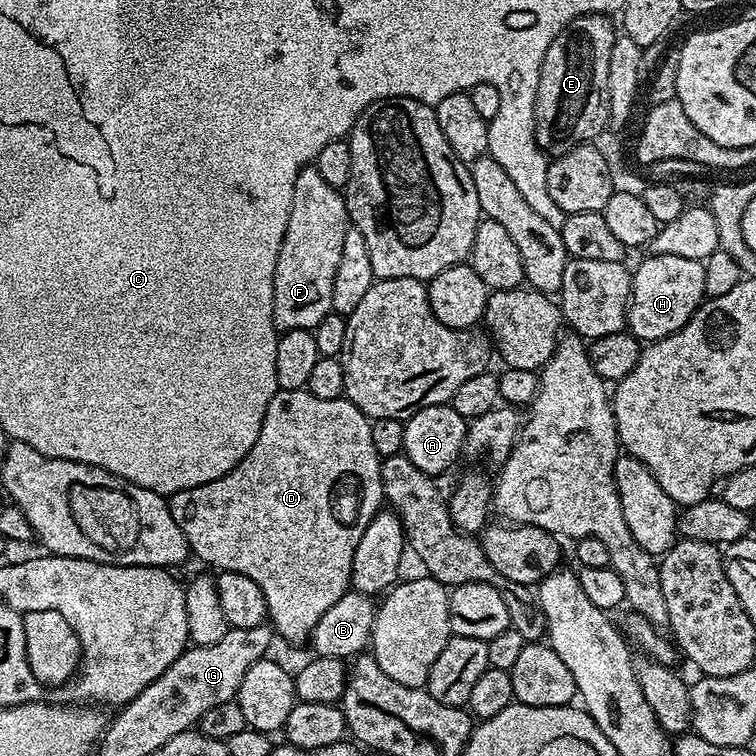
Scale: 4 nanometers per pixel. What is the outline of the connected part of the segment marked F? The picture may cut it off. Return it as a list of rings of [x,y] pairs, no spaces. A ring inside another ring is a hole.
[[[314,166],[303,168],[294,178],[294,198],[290,202],[290,222],[282,238],[278,266],[274,270],[272,317],[277,329],[311,330],[332,311],[334,274],[342,259],[342,238],[350,227],[341,189],[330,186]]]

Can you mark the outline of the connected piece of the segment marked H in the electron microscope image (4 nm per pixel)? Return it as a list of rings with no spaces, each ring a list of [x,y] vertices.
[[[648,254],[632,272],[632,302],[628,306],[627,331],[640,342],[661,340],[680,332],[682,326],[704,303],[706,274],[701,261],[676,254]]]

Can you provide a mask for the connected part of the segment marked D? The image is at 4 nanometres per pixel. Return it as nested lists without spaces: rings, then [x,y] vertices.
[[[307,387],[295,388],[294,390],[279,389],[274,398],[270,398],[270,406],[266,410],[266,418],[262,422],[262,430],[258,430],[258,442],[250,446],[246,458],[234,466],[222,478],[214,482],[206,482],[197,488],[175,492],[168,500],[168,509],[178,522],[182,534],[188,543],[189,553],[193,557],[197,556],[204,564],[216,568],[220,572],[237,572],[246,574],[246,578],[254,578],[258,582],[258,590],[266,598],[268,607],[268,620],[274,629],[275,635],[284,640],[293,640],[300,644],[311,637],[314,626],[318,626],[318,618],[338,602],[345,592],[349,591],[351,585],[351,563],[354,562],[355,547],[358,542],[362,542],[362,536],[366,533],[366,528],[371,520],[375,518],[376,513],[381,511],[385,503],[384,487],[380,477],[380,462],[382,457],[378,450],[374,450],[374,434],[372,433],[372,421],[365,416],[358,406],[354,406],[347,398],[335,400],[334,398],[314,398],[314,394],[308,392]]]

